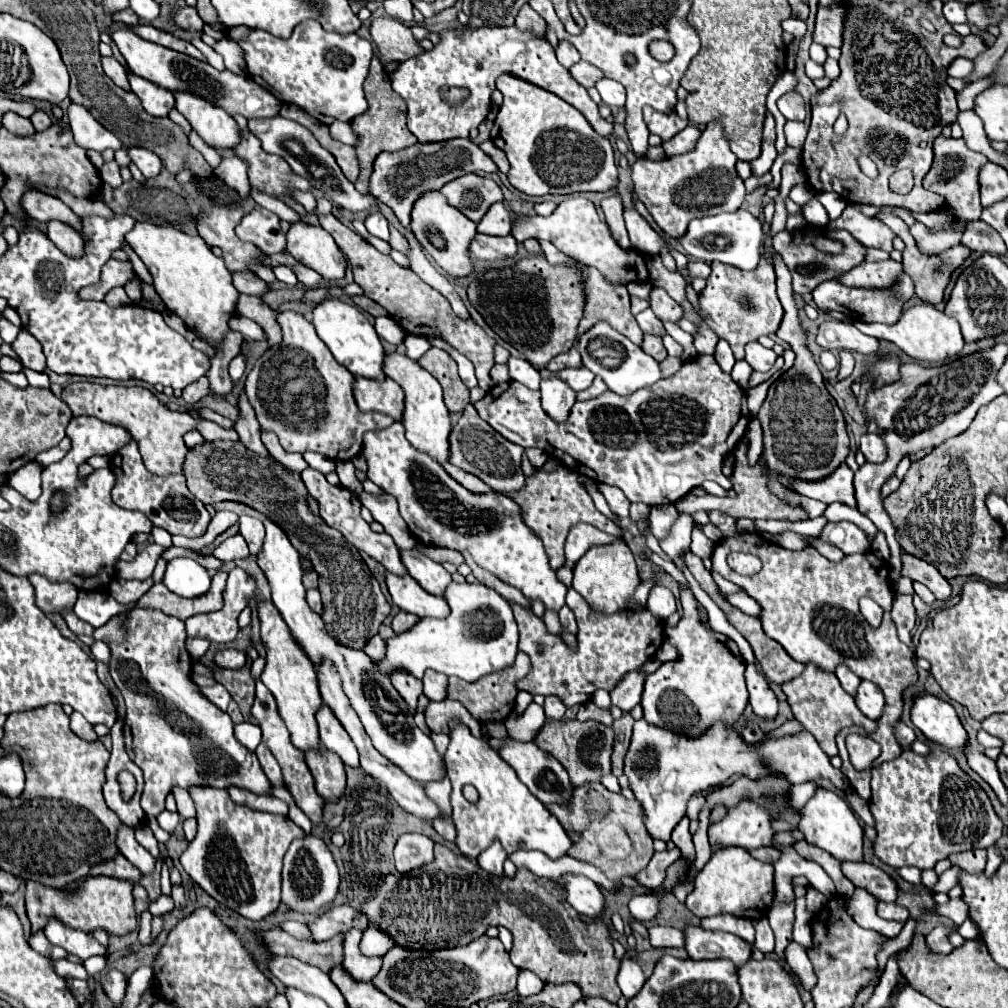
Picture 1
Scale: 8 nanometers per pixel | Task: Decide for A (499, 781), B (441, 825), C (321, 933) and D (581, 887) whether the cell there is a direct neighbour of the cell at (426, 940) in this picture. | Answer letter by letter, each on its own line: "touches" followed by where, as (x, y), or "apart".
A: touches (463, 854)
B: touches (448, 844)
C: touches (362, 916)
D: touches (575, 910)

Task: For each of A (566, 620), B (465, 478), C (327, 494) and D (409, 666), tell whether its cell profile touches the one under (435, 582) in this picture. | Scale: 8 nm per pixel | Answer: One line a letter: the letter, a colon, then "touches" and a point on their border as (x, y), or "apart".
A: apart
B: apart
C: touches (401, 561)
D: touches (445, 589)

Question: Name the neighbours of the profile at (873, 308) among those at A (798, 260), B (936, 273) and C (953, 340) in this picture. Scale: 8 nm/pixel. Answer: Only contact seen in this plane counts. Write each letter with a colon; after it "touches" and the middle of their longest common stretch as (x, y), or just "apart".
A: touches (824, 281)
B: touches (911, 279)
C: touches (881, 322)

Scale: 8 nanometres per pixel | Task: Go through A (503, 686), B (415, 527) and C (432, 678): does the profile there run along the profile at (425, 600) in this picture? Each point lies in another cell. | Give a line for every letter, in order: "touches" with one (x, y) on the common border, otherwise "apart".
A: apart
B: apart
C: apart

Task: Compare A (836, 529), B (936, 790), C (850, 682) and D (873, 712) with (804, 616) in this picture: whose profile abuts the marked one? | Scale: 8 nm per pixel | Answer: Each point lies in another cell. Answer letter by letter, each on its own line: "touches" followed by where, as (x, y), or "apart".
A: touches (858, 552)
B: touches (889, 760)
C: touches (849, 669)
D: touches (881, 693)

